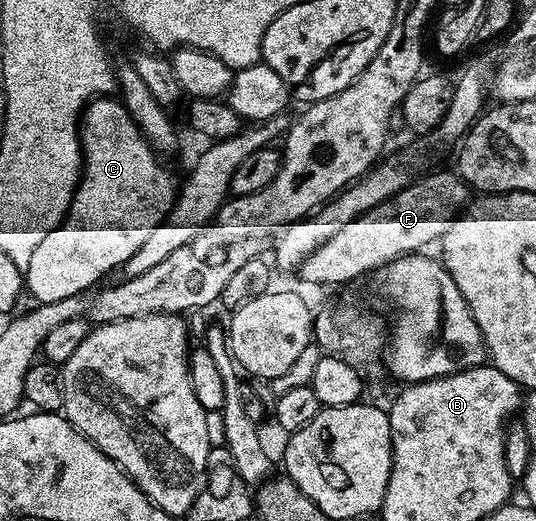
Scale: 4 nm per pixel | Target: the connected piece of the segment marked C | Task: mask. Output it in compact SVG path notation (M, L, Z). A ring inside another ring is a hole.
M108 95L88 102L80 127L82 153L82 176L76 192L72 194L72 208L68 210L66 223L60 224L30 255L30 263L23 270L27 292L33 293L39 304L58 303L58 299L70 299L70 295L88 293L95 281L100 281L111 269L119 270L150 239L150 231L172 209L176 200L177 186L172 186L172 177L160 166L153 146L141 136L128 110L119 100L111 101Z

